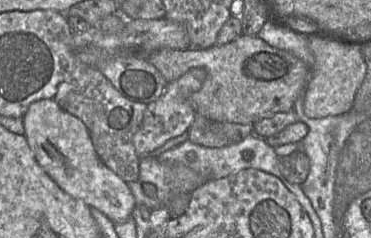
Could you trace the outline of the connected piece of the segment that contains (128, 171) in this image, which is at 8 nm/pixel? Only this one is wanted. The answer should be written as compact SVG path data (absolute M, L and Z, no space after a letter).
M90 67L71 81L57 87L54 100L66 112L79 118L87 127L99 159L126 182L139 177L141 157L136 153L133 136L139 129L147 104L132 101L114 88L99 69Z

